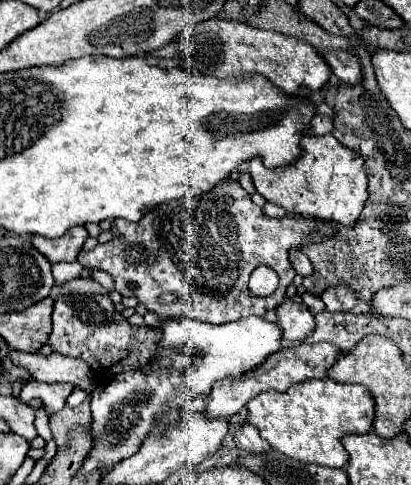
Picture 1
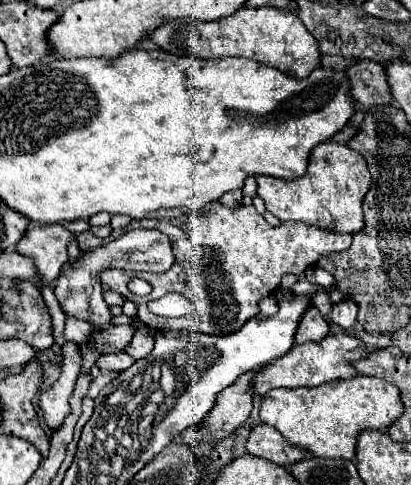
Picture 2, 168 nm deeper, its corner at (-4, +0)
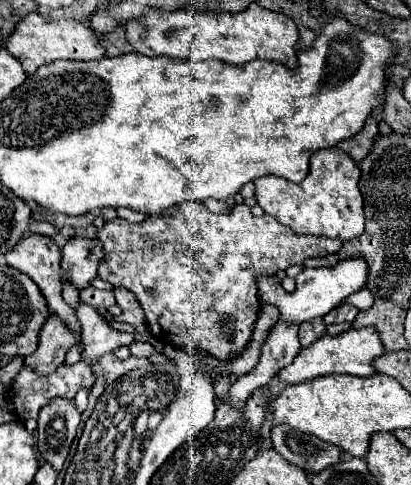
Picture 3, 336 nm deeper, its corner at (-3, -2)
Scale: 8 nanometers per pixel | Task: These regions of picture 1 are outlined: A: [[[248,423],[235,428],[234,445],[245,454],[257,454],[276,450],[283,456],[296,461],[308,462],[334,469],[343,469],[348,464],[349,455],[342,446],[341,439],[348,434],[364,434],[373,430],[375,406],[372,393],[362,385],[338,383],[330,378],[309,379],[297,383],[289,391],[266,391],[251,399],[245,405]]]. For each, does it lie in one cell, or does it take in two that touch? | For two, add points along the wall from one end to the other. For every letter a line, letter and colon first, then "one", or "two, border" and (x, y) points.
A: two, border (248, 423), (257, 430), (258, 435), (271, 449)

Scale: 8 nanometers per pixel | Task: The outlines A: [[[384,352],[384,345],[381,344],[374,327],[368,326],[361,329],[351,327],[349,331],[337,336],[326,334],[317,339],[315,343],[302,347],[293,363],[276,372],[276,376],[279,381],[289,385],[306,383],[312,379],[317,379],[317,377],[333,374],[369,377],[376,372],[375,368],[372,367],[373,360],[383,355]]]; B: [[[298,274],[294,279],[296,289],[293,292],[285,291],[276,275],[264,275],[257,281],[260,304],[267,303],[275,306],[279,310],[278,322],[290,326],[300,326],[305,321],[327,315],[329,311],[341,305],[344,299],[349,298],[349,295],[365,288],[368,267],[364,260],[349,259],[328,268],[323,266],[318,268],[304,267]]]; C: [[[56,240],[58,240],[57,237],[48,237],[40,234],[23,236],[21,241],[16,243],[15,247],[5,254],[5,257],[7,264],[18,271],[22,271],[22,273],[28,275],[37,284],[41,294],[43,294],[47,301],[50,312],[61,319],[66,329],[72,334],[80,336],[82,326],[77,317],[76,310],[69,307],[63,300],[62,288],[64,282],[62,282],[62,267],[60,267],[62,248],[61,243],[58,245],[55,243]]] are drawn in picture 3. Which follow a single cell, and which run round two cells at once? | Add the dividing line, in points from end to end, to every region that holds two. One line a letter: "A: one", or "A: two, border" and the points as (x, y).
A: one
B: one
C: one

